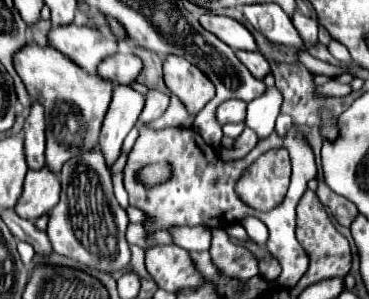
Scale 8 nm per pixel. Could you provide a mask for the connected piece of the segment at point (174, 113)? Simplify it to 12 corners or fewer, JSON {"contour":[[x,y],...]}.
{"contour":[[170,96],[170,106],[160,118],[148,122],[154,130],[192,128],[194,116]]}

